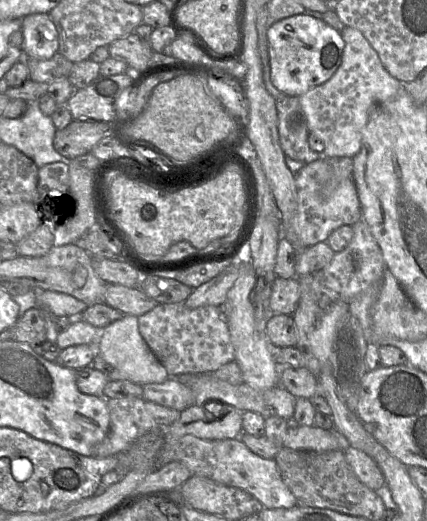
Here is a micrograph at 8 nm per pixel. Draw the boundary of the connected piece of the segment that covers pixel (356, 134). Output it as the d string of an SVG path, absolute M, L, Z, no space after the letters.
M345 26L340 33L345 42L340 66L328 81L299 97L307 121L309 145L319 153L319 158L353 158L361 148L363 128L370 113L404 87L384 68L377 52L359 30Z

